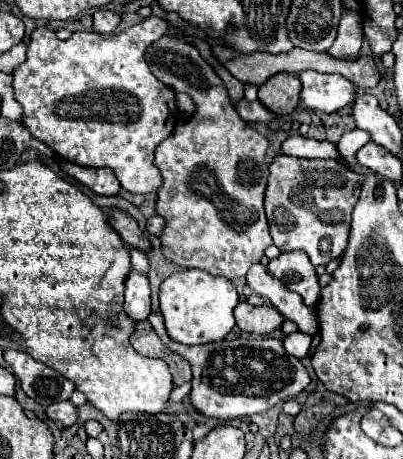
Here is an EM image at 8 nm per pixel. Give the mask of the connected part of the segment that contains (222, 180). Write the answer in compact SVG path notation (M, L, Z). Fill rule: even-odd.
M160 37L158 41L154 41L148 51L146 51L146 63L150 65L150 71L164 83L168 85L170 89L174 91L182 91L182 93L188 93L194 103L196 103L196 113L190 117L188 123L184 125L176 125L176 129L172 131L172 135L162 141L160 149L156 149L156 165L160 167L160 173L162 173L162 187L158 189L158 203L156 203L156 209L158 209L158 215L162 215L166 219L166 229L162 231L160 235L160 241L162 241L162 247L164 247L164 255L174 261L176 265L180 267L196 267L196 269L202 269L210 275L222 275L226 279L240 279L240 277L246 277L248 269L256 263L260 263L262 255L264 255L264 249L272 245L272 237L270 237L270 231L268 231L268 221L266 221L266 215L264 215L264 189L266 189L266 179L268 179L268 165L266 165L266 149L268 149L268 141L264 135L260 135L252 125L248 125L246 121L242 121L242 117L236 113L236 109L230 105L230 97L228 97L228 91L222 83L222 79L214 73L214 69L202 59L202 55L198 53L198 49L182 39L172 39L172 37Z

